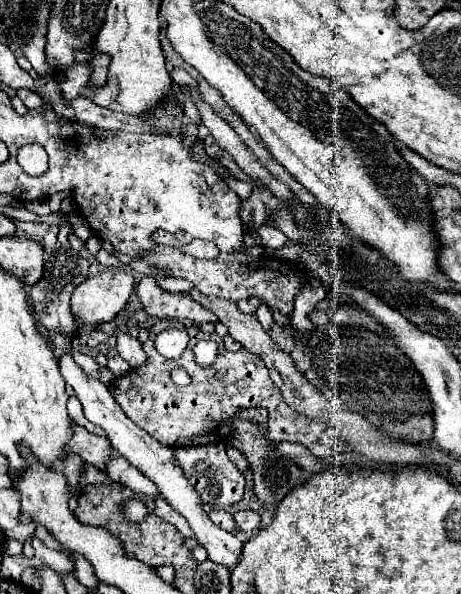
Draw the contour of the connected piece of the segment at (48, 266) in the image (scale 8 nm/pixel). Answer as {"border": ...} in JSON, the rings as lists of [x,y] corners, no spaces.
{"border":[[[59,234],[53,252],[45,260],[45,270],[43,270],[41,280],[29,292],[31,312],[33,312],[33,316],[37,312],[37,324],[41,328],[55,330],[55,332],[61,332],[69,338],[75,338],[75,330],[73,330],[75,324],[69,314],[69,300],[71,300],[75,286],[79,286],[79,282],[83,282],[87,276],[89,276],[89,260],[79,256],[77,252],[73,252],[73,248],[67,242],[67,236]]]}

